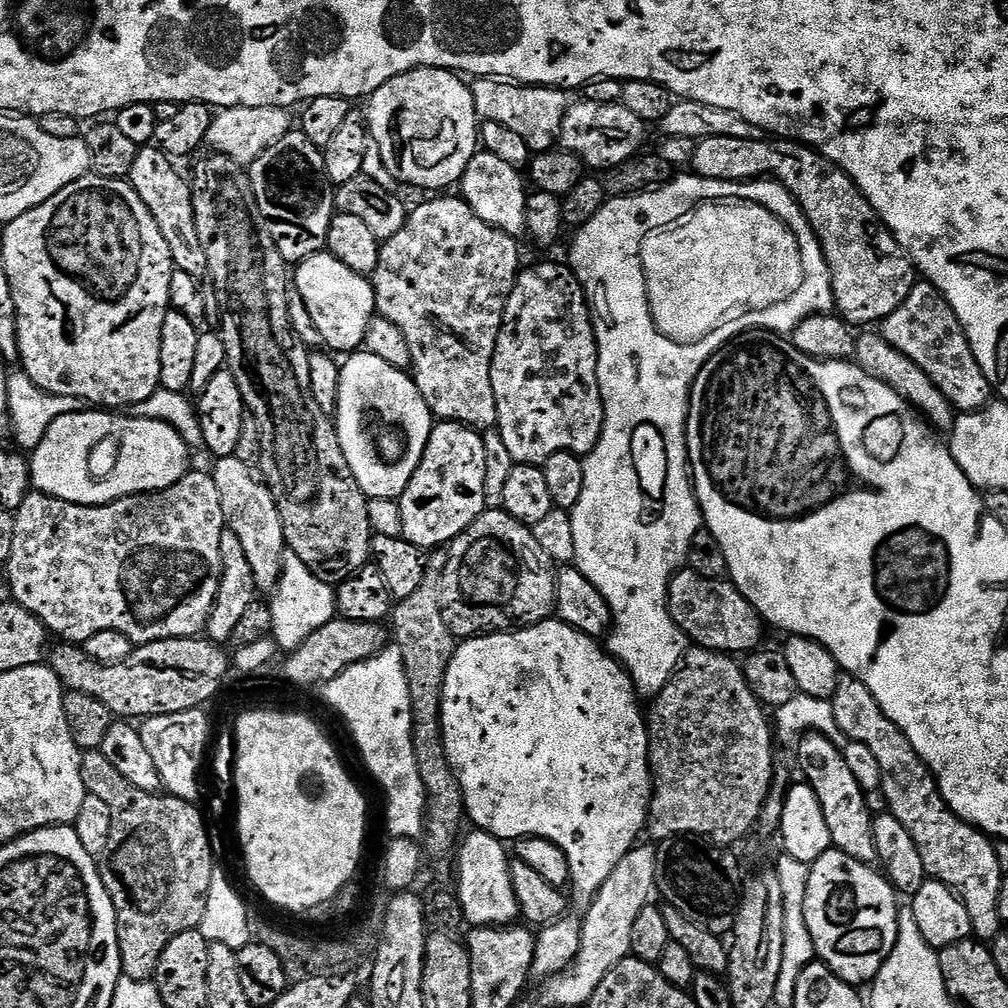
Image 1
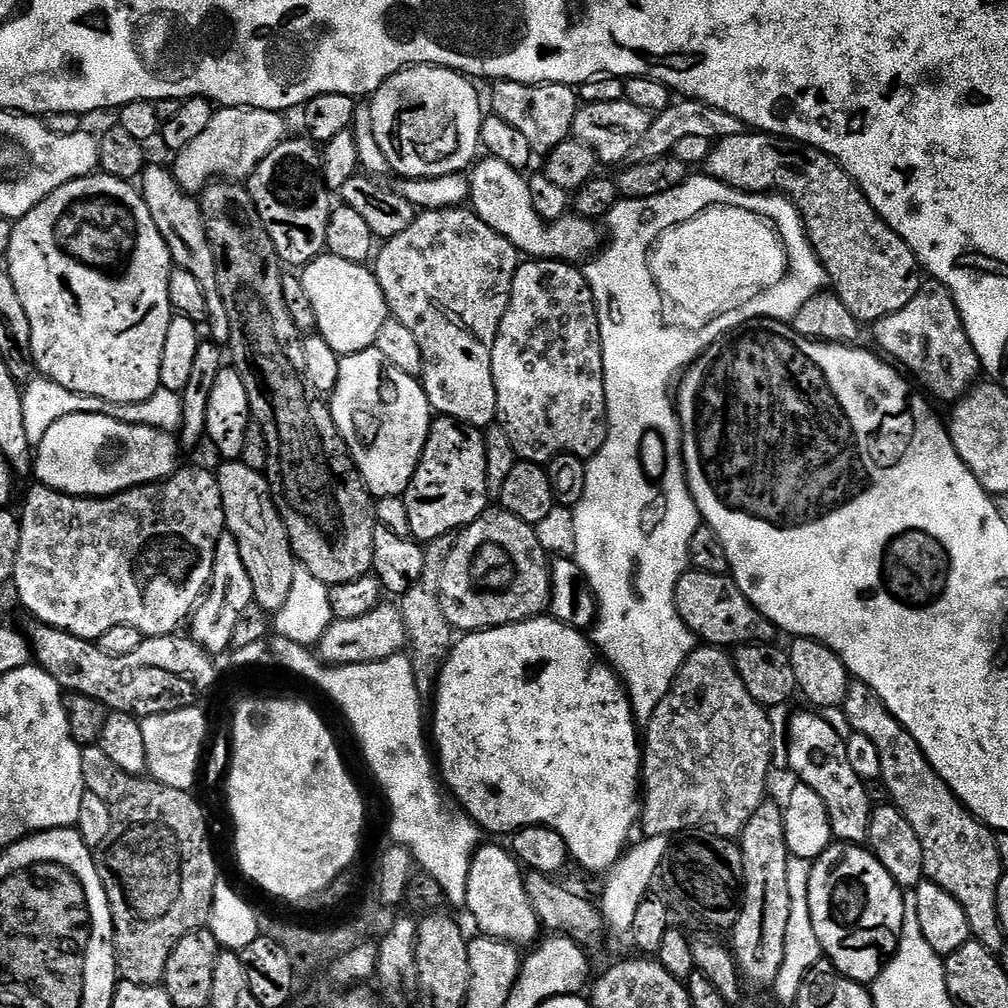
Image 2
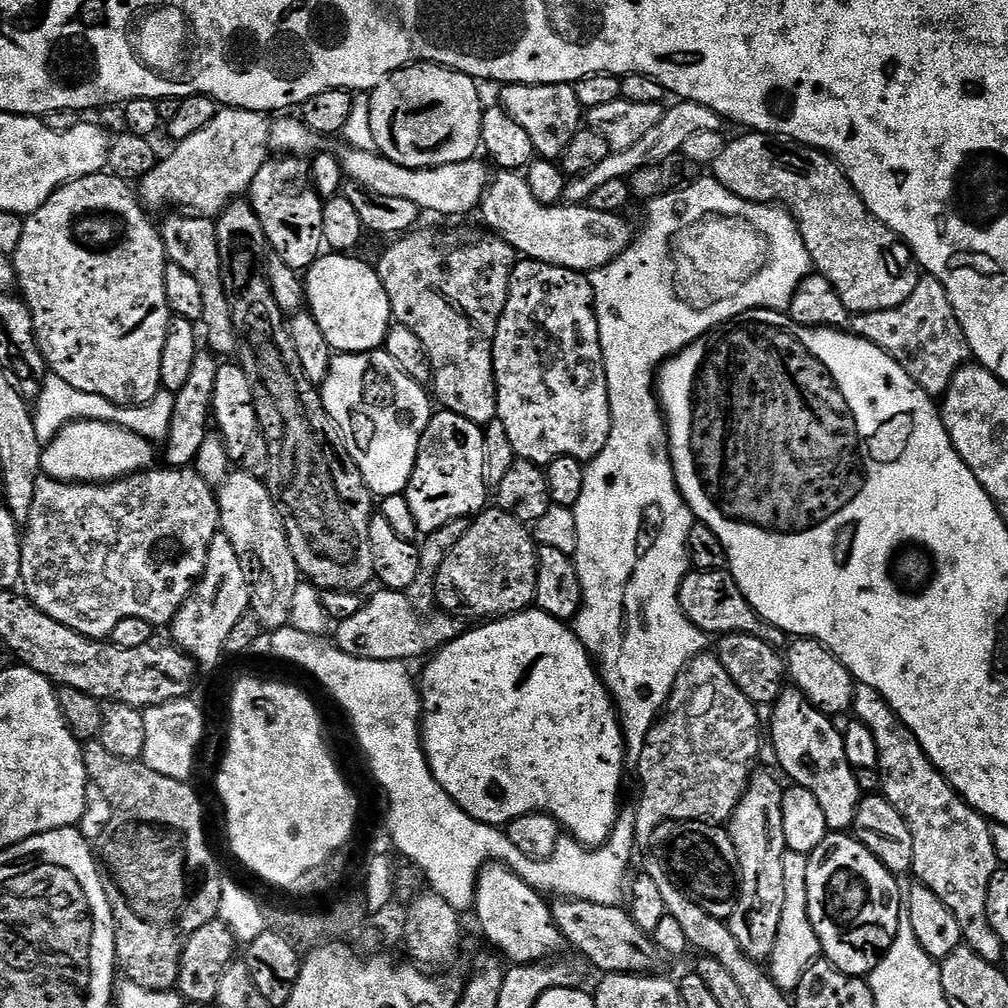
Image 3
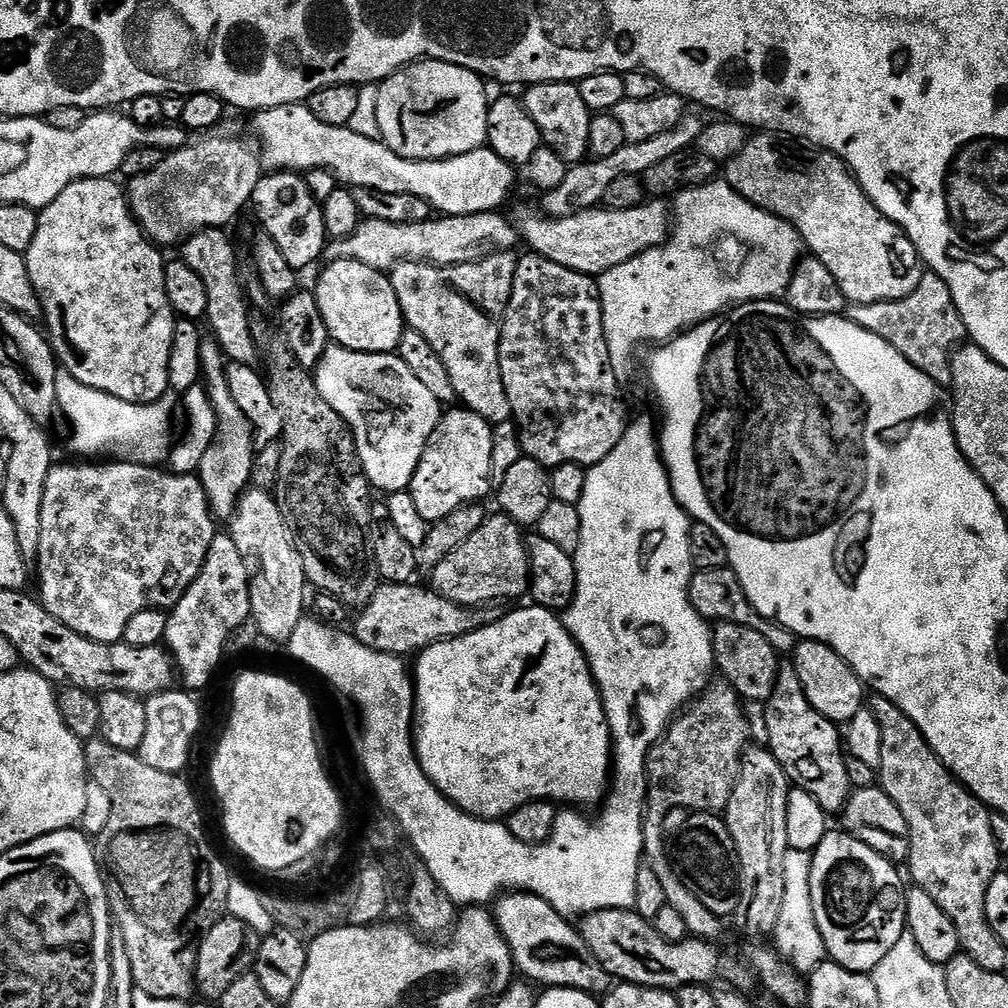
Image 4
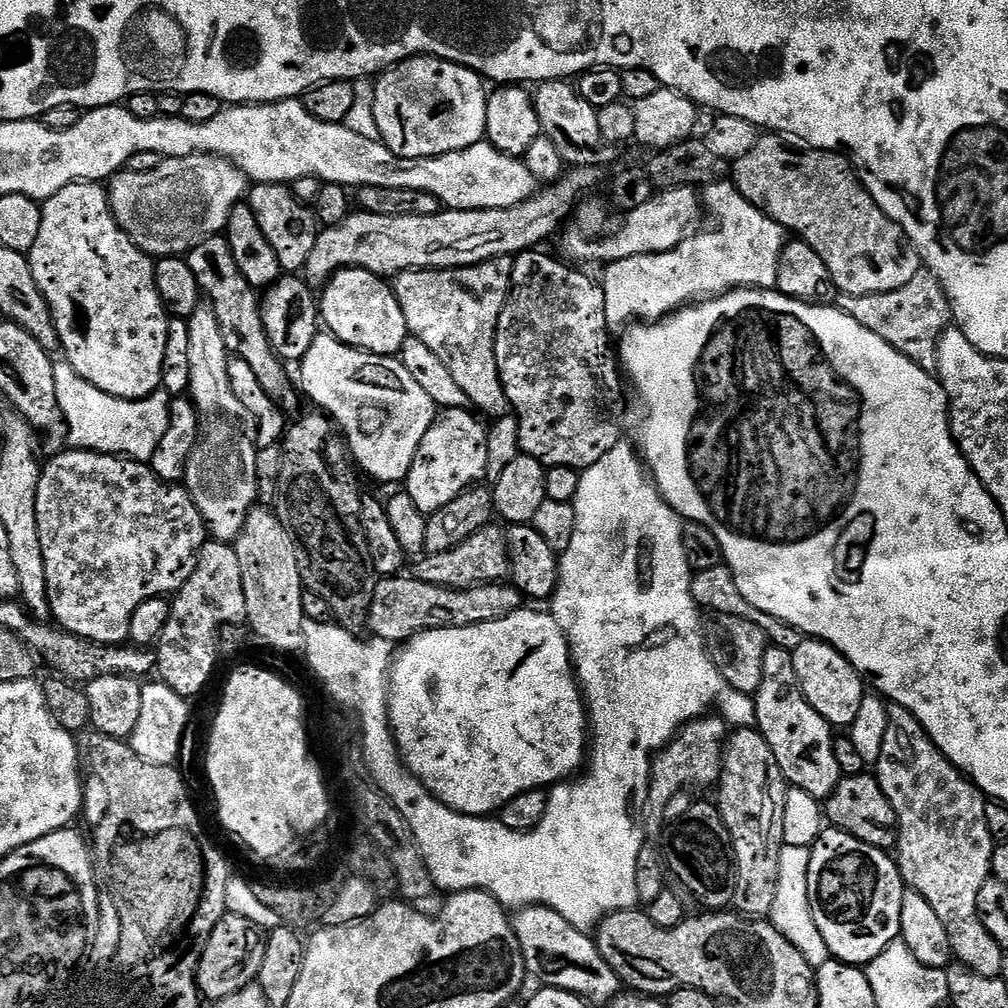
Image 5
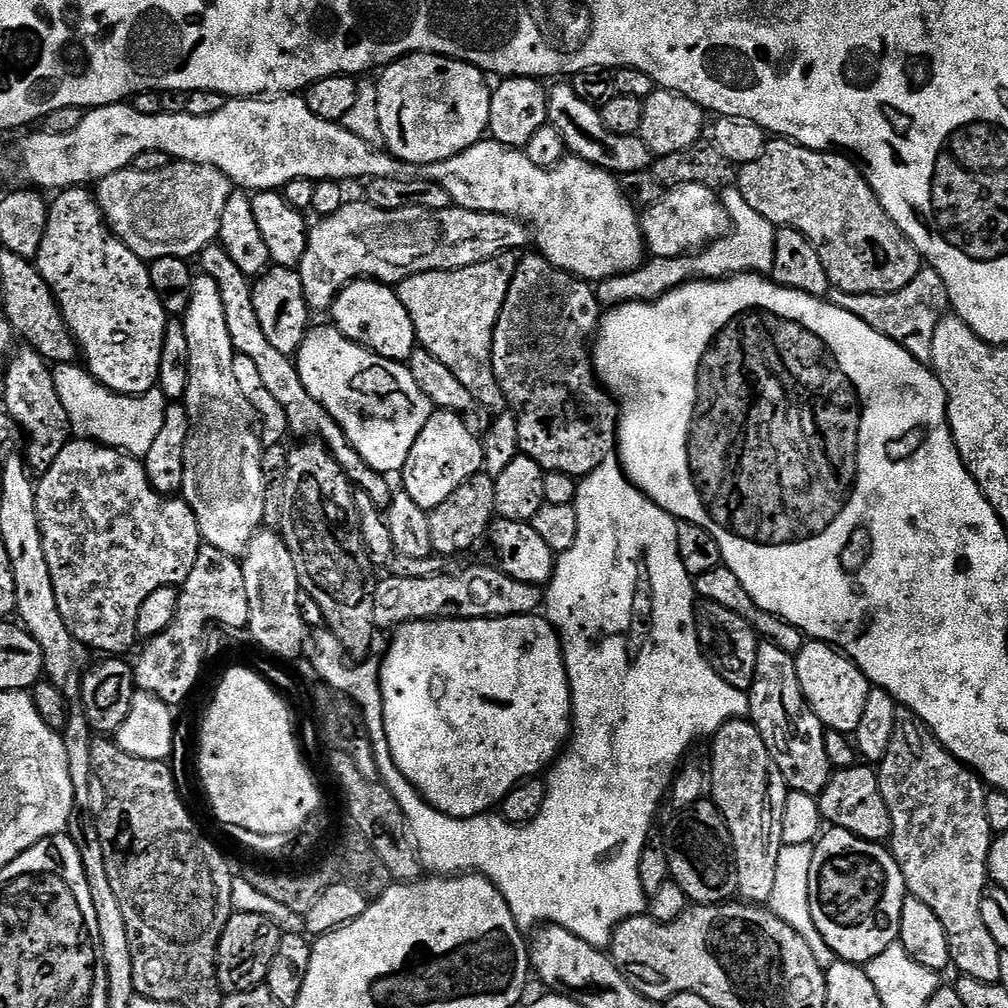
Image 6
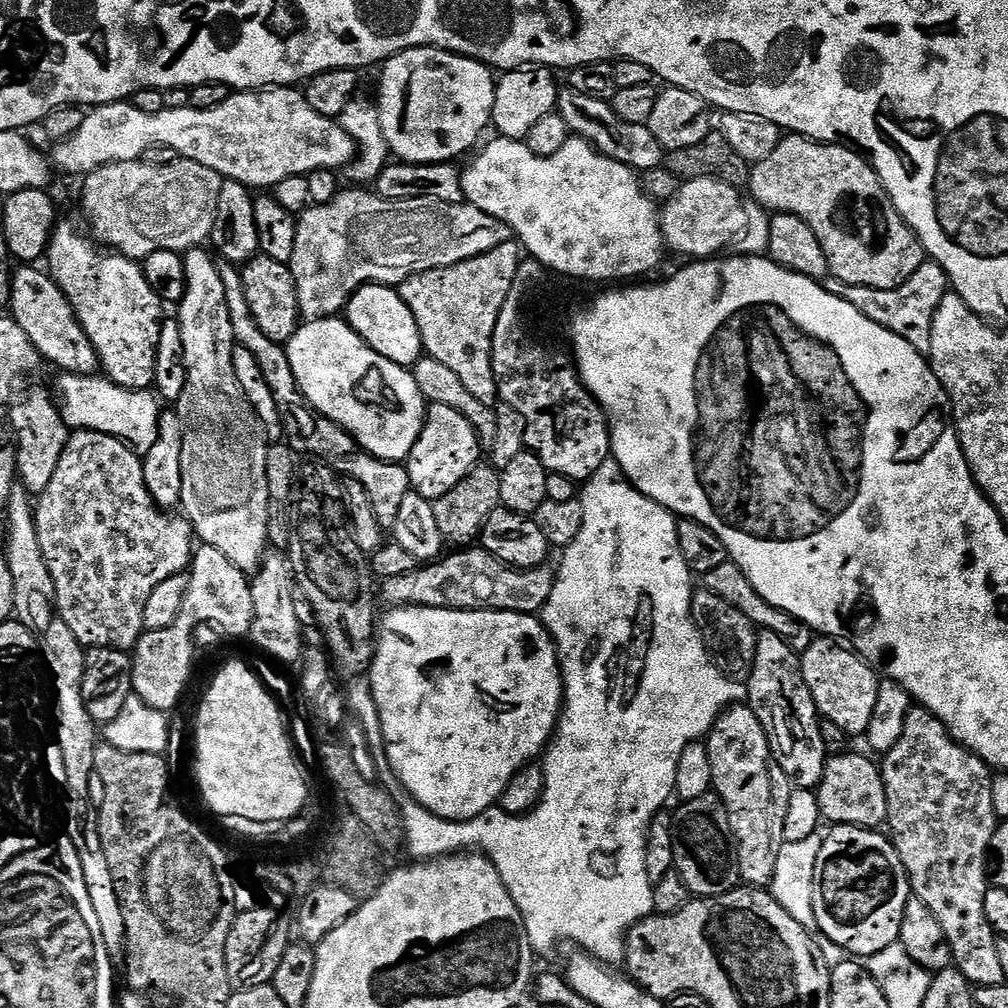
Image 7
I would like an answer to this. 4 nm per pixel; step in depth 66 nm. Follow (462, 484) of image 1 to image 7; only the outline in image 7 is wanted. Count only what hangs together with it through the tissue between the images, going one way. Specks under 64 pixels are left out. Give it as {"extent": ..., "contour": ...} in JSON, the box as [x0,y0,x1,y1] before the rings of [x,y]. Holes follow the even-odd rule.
{"extent":[406,405,482,501],"contour":[[[431,405],[426,412],[424,429],[420,431],[418,442],[414,442],[414,450],[410,450],[406,461],[408,477],[412,483],[411,491],[430,501],[442,498],[442,494],[454,490],[454,486],[458,486],[458,482],[462,482],[462,478],[466,478],[466,474],[470,474],[470,470],[475,468],[481,459],[480,455],[482,455],[480,440],[470,426],[470,422],[466,422],[466,418],[462,418],[462,414],[458,414],[458,410],[454,410],[450,406]]]}

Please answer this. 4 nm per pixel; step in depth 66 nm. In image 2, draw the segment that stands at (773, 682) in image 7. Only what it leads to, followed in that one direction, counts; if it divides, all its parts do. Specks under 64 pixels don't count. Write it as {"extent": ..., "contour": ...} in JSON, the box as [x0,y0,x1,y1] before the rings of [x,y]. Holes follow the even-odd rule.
{"extent":[788,711,874,845],"contour":[[[807,711],[798,713],[788,724],[788,764],[797,776],[795,779],[814,790],[814,794],[826,802],[833,837],[846,844],[863,845],[868,840],[874,807],[873,801],[868,801],[865,781],[860,780],[850,767],[850,762],[846,762],[845,737],[836,733],[830,721],[820,717],[823,715]]]}

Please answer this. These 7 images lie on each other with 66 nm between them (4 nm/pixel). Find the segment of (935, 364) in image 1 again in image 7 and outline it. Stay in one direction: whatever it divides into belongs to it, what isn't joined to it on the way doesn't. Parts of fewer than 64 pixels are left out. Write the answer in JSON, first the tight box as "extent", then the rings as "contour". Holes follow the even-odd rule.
{"extent":[823,259,950,354],"contour":[[[925,259],[923,264],[914,270],[914,274],[902,286],[890,290],[878,290],[870,286],[854,286],[835,278],[828,278],[823,281],[824,288],[834,294],[834,298],[842,298],[842,302],[850,302],[854,310],[866,314],[870,322],[878,322],[886,330],[898,334],[914,350],[927,354],[930,350],[930,334],[934,326],[934,314],[938,314],[938,306],[942,306],[942,298],[949,295],[950,285],[948,275],[942,270],[942,266],[935,260]]]}

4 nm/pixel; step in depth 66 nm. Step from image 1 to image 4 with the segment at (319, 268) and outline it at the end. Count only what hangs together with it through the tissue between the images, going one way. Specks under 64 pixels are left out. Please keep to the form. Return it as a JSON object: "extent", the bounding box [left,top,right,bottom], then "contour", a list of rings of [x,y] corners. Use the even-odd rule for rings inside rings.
{"extent":[314,260,406,353],"contour":[[[333,260],[325,265],[324,273],[316,280],[314,295],[329,337],[339,347],[355,352],[395,353],[399,349],[406,325],[404,315],[400,312],[400,303],[392,289],[391,279],[381,269],[371,268],[357,260]]]}

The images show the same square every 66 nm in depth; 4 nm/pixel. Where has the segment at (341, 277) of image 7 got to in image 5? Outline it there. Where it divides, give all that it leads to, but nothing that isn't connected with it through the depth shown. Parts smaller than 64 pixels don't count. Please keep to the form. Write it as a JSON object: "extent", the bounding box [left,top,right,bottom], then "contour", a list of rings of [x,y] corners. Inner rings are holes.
{"extent":[306,166,597,286],"contour":[[[576,166],[565,171],[560,179],[545,190],[537,191],[526,202],[513,208],[471,208],[465,212],[441,210],[425,216],[387,216],[370,214],[363,210],[353,211],[342,222],[325,227],[317,235],[314,251],[308,259],[306,279],[313,286],[323,286],[344,268],[364,268],[381,278],[395,278],[401,272],[416,269],[453,269],[481,264],[498,256],[515,257],[521,252],[535,249],[547,236],[560,228],[568,215],[577,211],[580,195],[596,180],[597,169],[592,166]]]}

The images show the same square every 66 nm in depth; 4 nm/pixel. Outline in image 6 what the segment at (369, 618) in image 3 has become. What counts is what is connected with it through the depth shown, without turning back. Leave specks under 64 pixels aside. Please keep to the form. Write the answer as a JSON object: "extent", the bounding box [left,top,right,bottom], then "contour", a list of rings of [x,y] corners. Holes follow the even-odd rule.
{"extent":[374,564,546,630],"contour":[[[472,564],[453,576],[398,578],[385,575],[376,585],[374,622],[377,629],[395,630],[410,620],[482,620],[494,616],[531,616],[545,603],[546,596],[535,584],[518,582],[499,567]]]}

